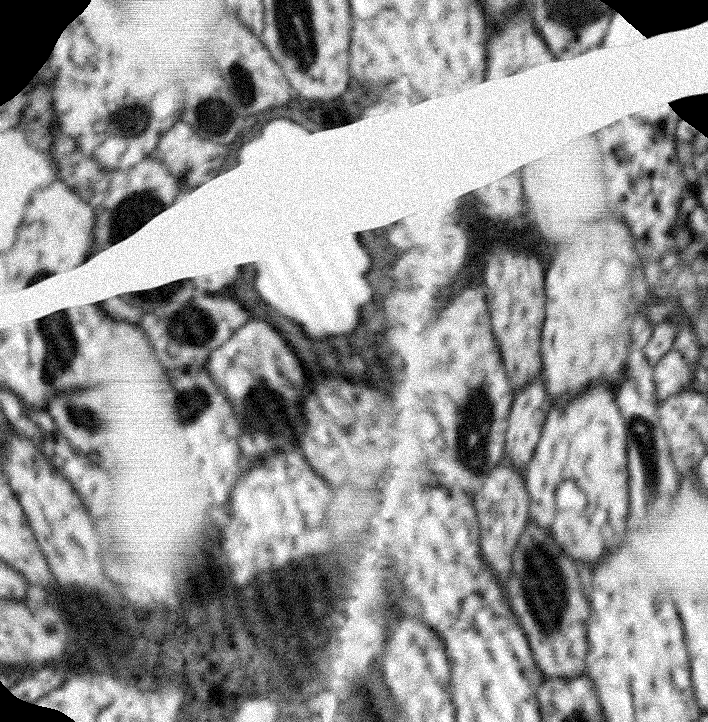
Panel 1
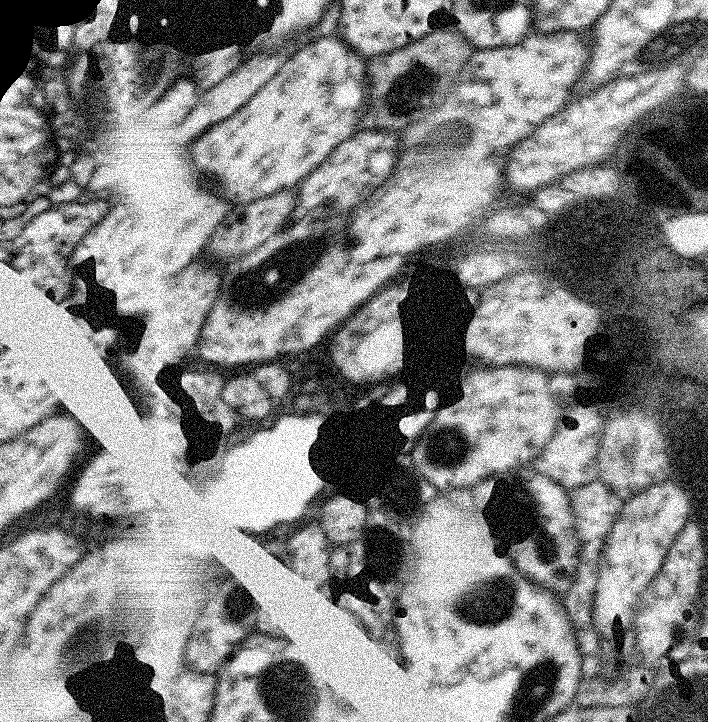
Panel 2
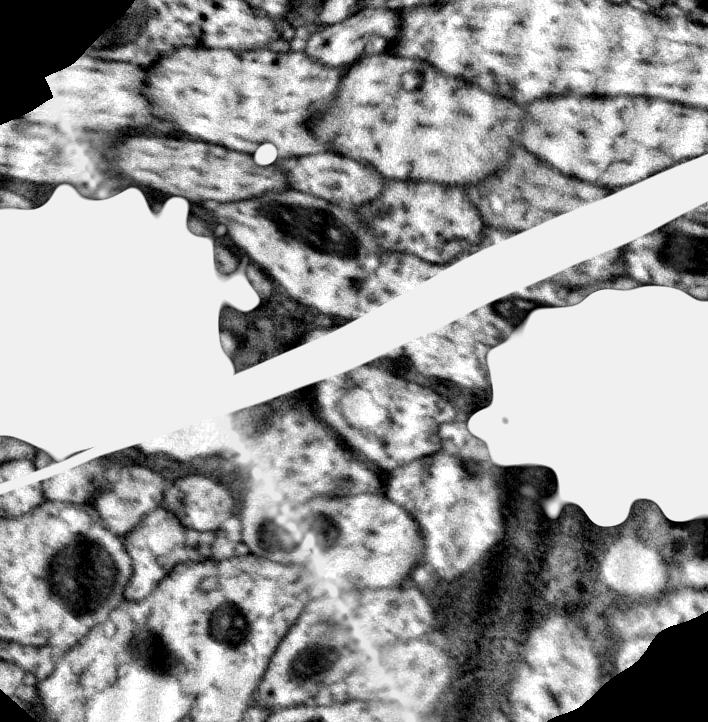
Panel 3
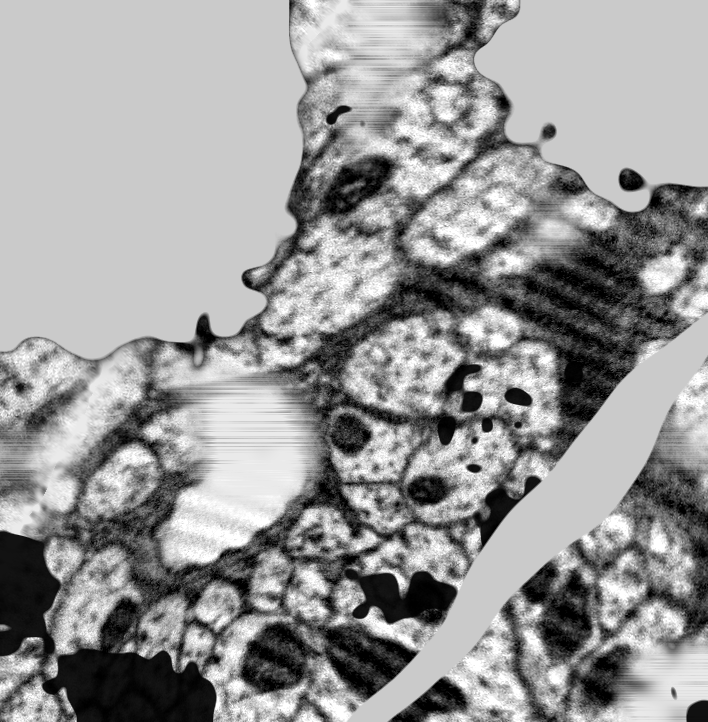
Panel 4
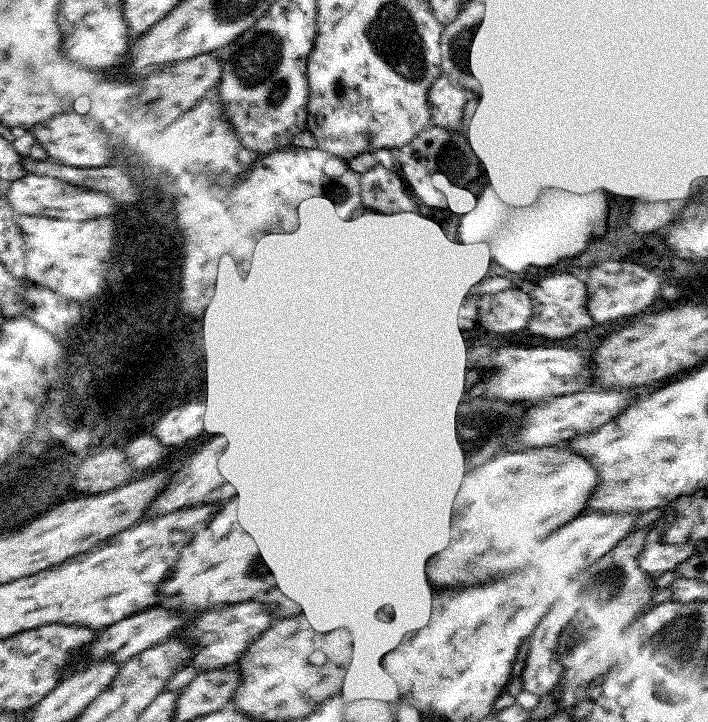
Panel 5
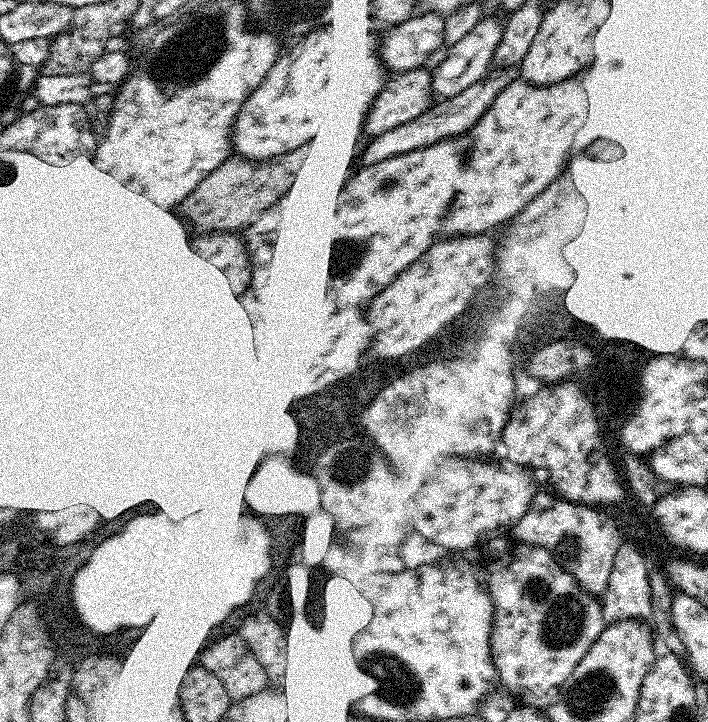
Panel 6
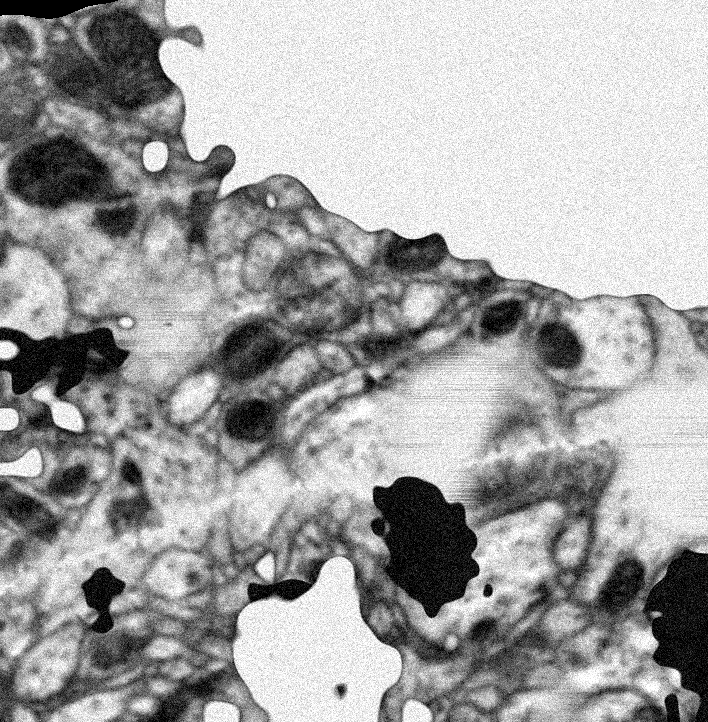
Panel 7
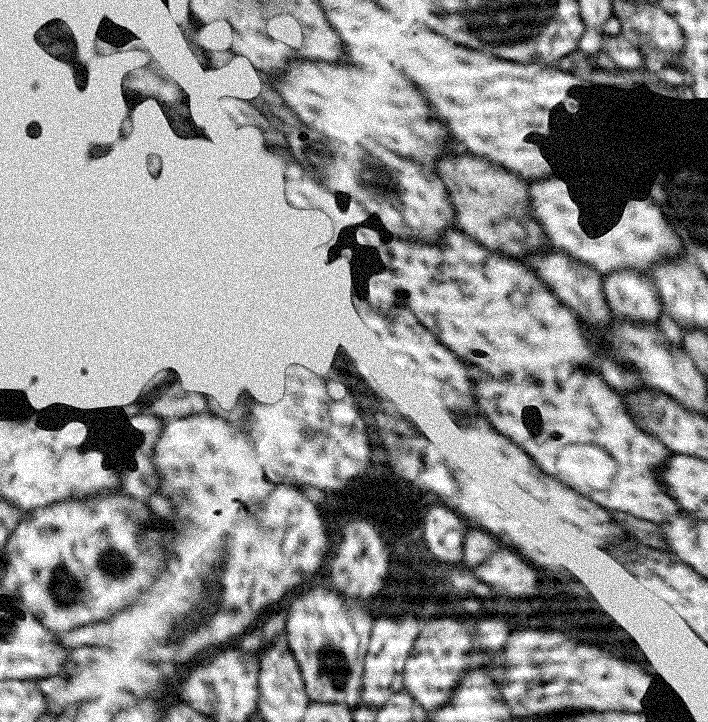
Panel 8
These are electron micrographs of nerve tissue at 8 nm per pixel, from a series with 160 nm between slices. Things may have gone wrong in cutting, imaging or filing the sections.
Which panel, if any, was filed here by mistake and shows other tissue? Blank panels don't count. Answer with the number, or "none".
7

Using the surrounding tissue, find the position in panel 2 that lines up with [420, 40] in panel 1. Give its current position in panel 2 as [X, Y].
[32, 487]

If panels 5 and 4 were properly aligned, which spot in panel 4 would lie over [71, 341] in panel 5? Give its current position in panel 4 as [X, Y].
[652, 313]

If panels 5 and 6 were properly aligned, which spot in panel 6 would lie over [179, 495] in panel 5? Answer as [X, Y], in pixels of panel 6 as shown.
[521, 216]

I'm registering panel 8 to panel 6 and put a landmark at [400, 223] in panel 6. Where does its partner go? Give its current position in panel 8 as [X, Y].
[518, 359]

